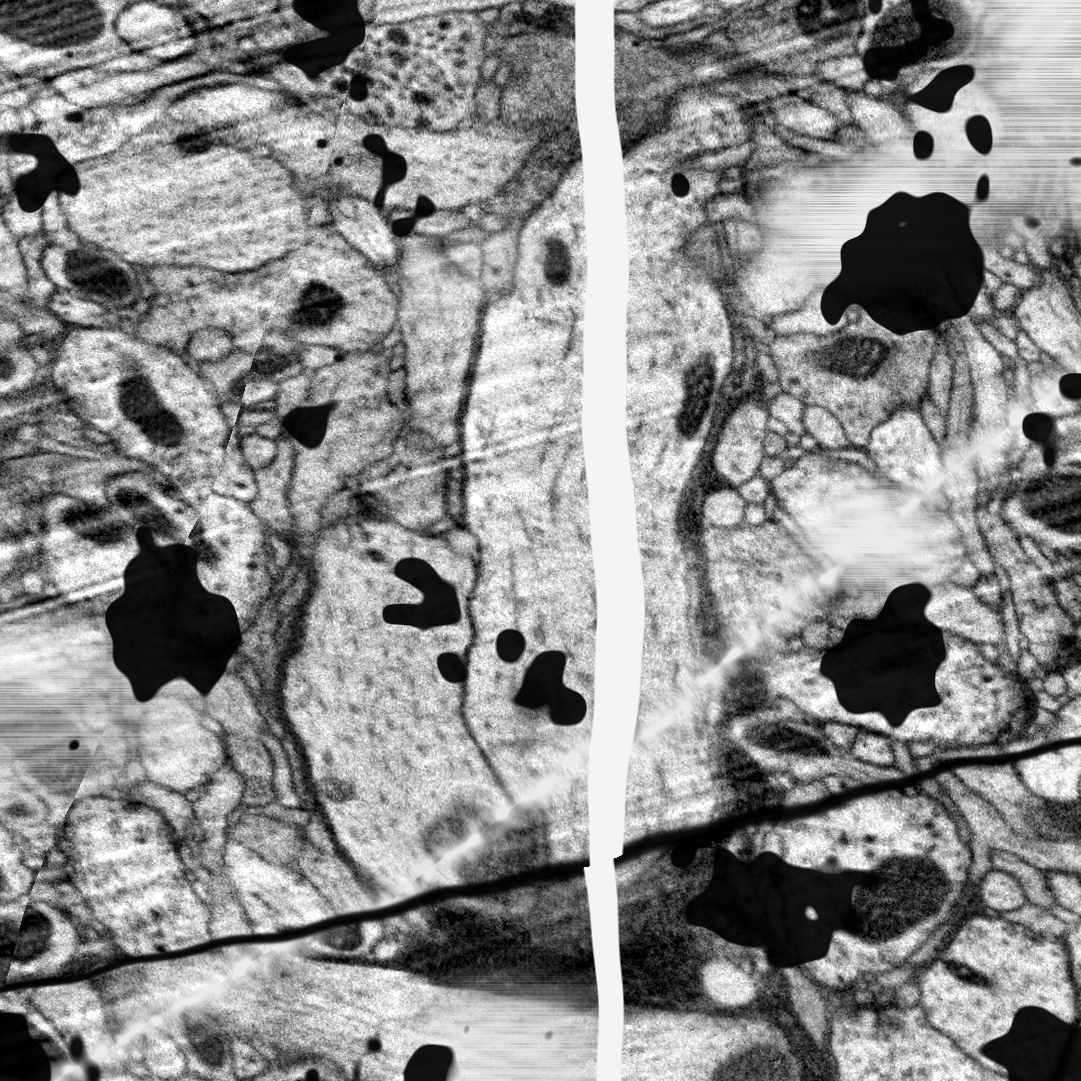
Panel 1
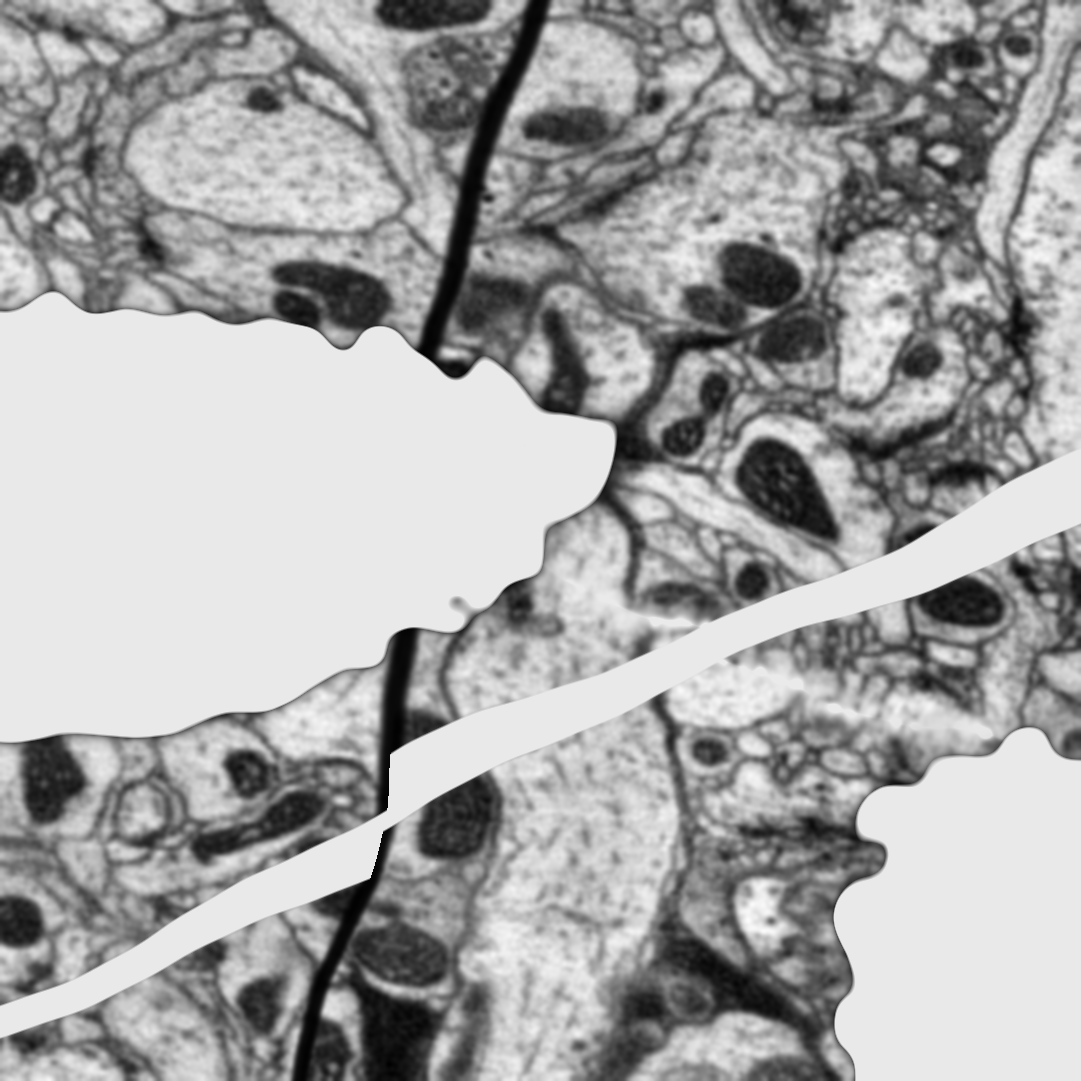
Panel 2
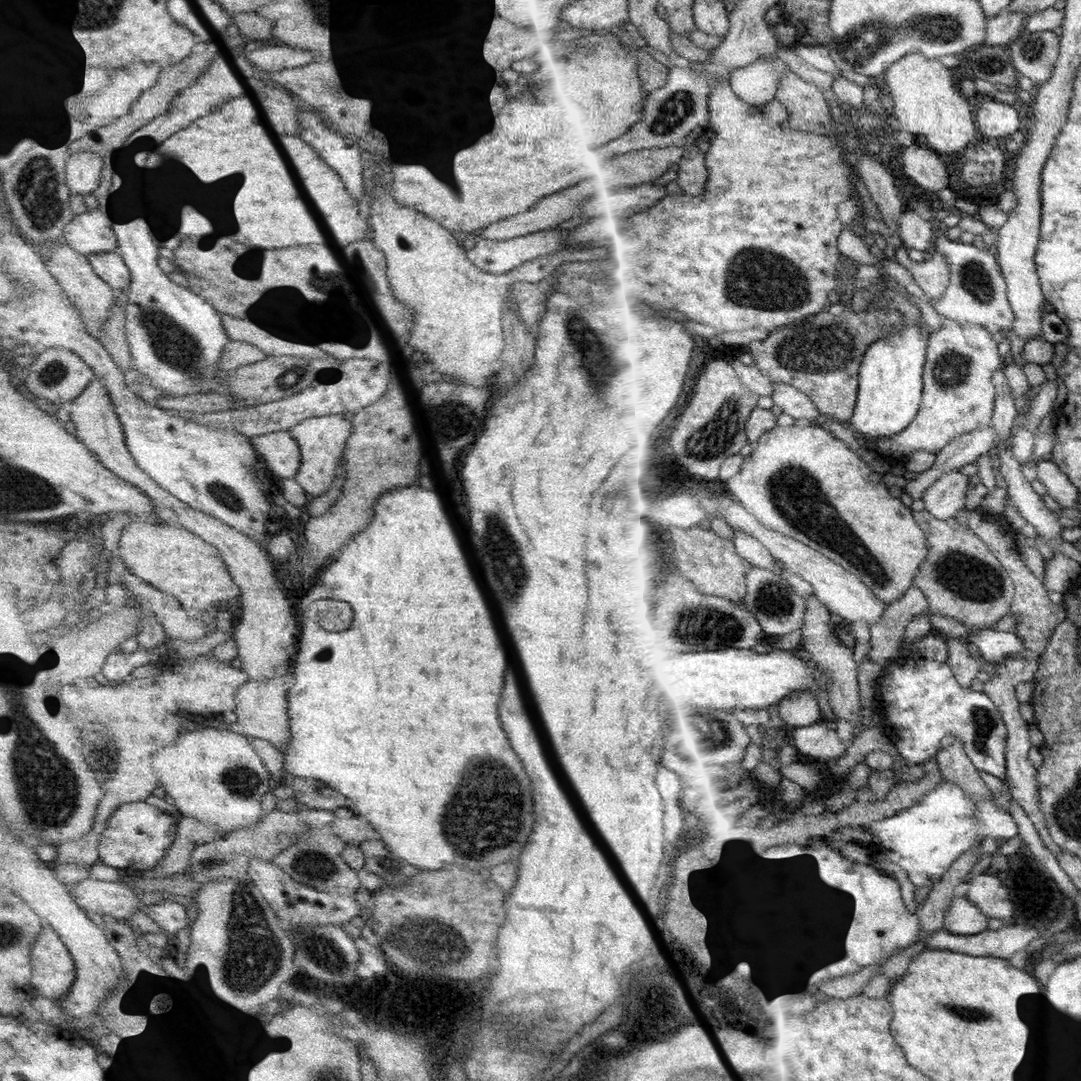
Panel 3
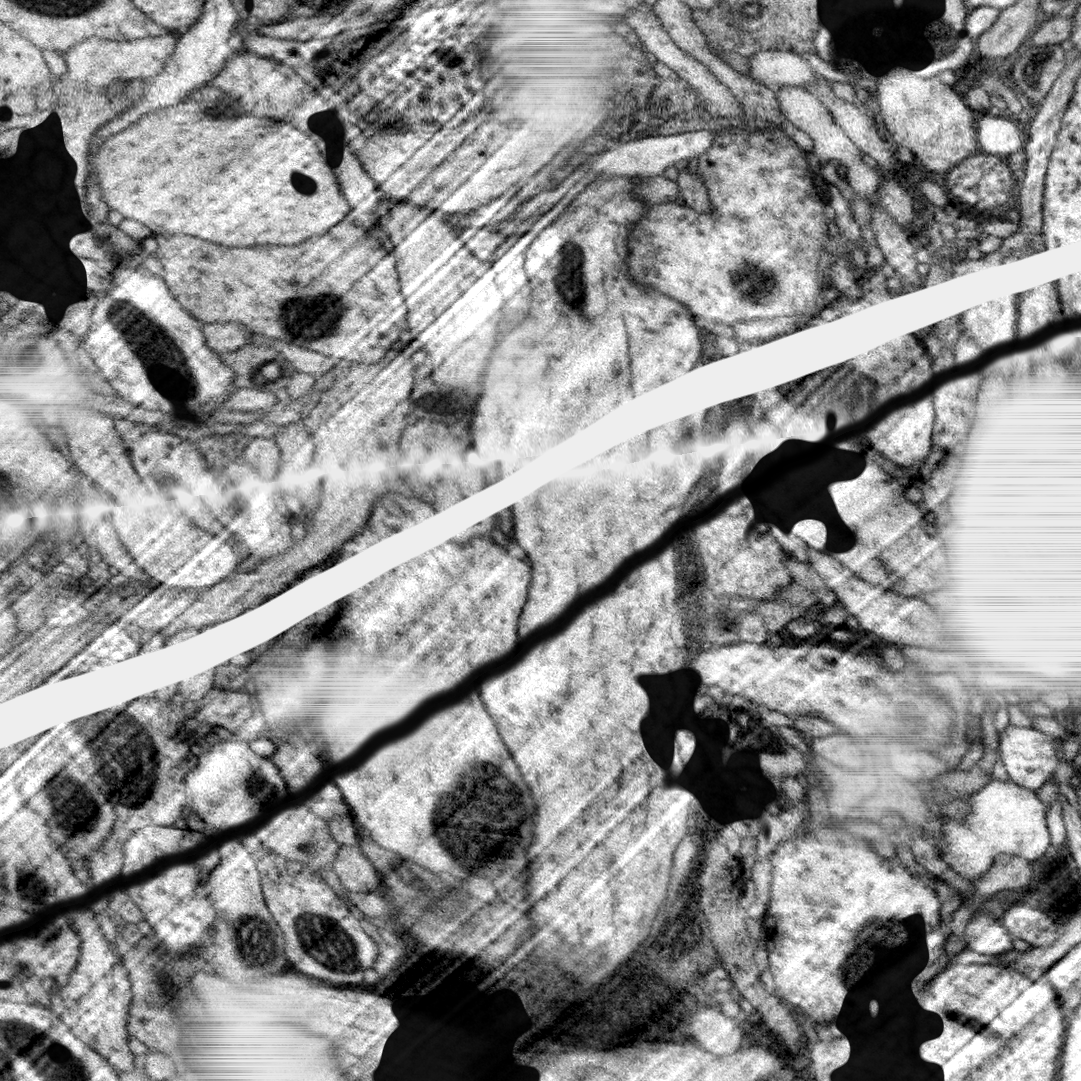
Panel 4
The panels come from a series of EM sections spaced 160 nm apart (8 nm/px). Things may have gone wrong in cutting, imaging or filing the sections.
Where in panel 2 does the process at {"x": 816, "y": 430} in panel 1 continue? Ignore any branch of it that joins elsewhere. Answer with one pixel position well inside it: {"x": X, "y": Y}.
{"x": 771, "y": 382}

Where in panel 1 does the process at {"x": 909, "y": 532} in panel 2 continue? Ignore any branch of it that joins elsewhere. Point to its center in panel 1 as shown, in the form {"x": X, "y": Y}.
{"x": 1050, "y": 635}

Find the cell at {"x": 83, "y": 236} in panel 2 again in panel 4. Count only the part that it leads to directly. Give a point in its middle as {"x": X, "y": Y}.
{"x": 97, "y": 276}

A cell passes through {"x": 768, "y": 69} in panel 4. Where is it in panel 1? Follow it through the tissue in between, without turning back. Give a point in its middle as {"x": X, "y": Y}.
{"x": 849, "y": 73}

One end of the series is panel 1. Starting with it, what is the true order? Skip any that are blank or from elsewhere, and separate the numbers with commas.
1, 4, 3, 2

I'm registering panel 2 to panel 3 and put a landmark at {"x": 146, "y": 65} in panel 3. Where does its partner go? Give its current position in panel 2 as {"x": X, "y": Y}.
{"x": 116, "y": 40}

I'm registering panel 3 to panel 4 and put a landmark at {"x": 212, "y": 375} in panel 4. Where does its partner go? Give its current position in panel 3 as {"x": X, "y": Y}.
{"x": 244, "y": 377}

